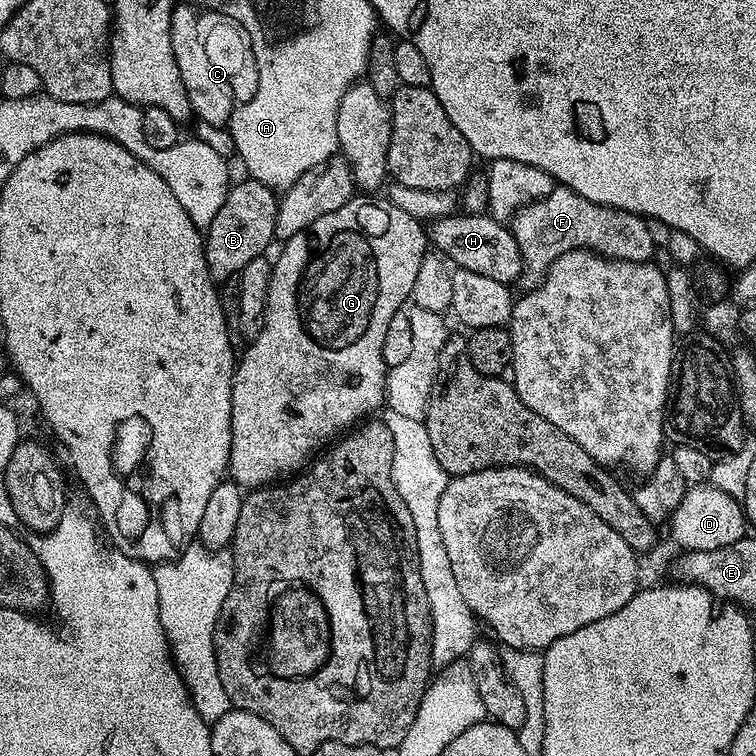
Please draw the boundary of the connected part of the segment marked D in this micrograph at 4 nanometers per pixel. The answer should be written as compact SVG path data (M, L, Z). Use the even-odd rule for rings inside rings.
M711 484L691 485L671 513L670 536L681 551L716 550L733 545L746 534L748 523L743 505L735 496Z

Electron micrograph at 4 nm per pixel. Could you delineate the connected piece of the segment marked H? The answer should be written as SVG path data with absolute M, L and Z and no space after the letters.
M451 214L431 221L431 247L456 268L465 268L474 274L486 274L486 278L494 278L494 282L515 285L524 263L511 227L495 220L490 214L461 215Z

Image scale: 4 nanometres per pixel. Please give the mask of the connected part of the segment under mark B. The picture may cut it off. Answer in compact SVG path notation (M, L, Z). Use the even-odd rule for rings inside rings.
M243 178L238 184L233 183L229 187L227 197L223 200L222 209L218 210L215 215L214 222L206 230L205 252L207 254L207 266L211 272L211 276L218 282L224 279L239 275L254 258L263 255L268 249L267 246L273 243L277 222L277 206L279 199L275 189L269 187L268 184L262 183L260 180L251 178Z

